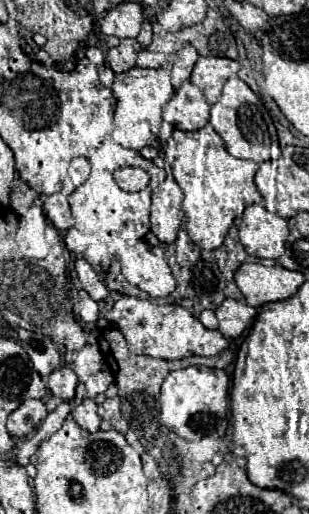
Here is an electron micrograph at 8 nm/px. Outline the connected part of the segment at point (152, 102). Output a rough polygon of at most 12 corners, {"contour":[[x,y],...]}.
{"contour":[[169,70],[117,74],[113,140],[139,152],[159,146]]}

